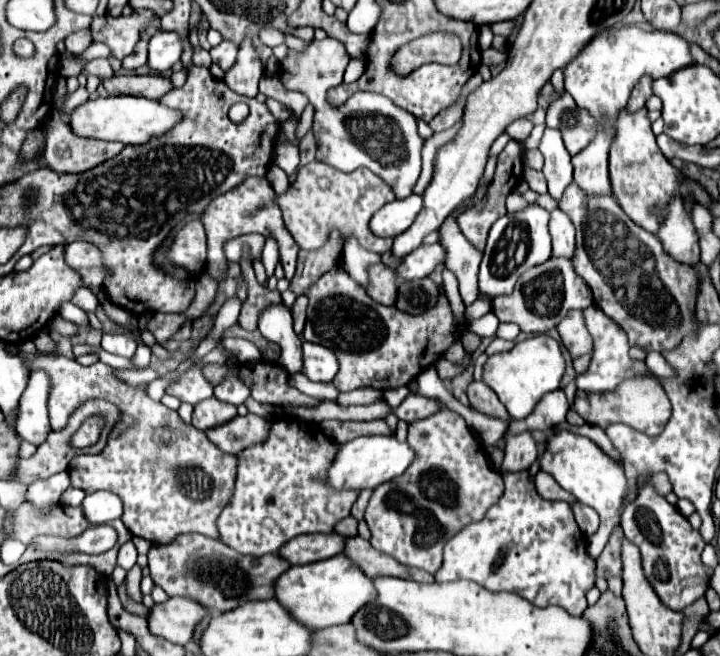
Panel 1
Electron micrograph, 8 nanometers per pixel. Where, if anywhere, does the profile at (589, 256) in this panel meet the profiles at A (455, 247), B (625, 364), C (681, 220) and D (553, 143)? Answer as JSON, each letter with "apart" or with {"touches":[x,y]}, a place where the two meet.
{"A":"apart","B":{"touches":[614,322]},"C":{"touches":[669,254]},"D":{"touches":[564,191]}}

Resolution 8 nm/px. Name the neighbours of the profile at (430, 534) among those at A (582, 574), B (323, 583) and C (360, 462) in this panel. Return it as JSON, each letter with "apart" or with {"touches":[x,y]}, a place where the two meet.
{"A":{"touches":[460,531]},"B":"apart","C":{"touches":[405,470]}}

